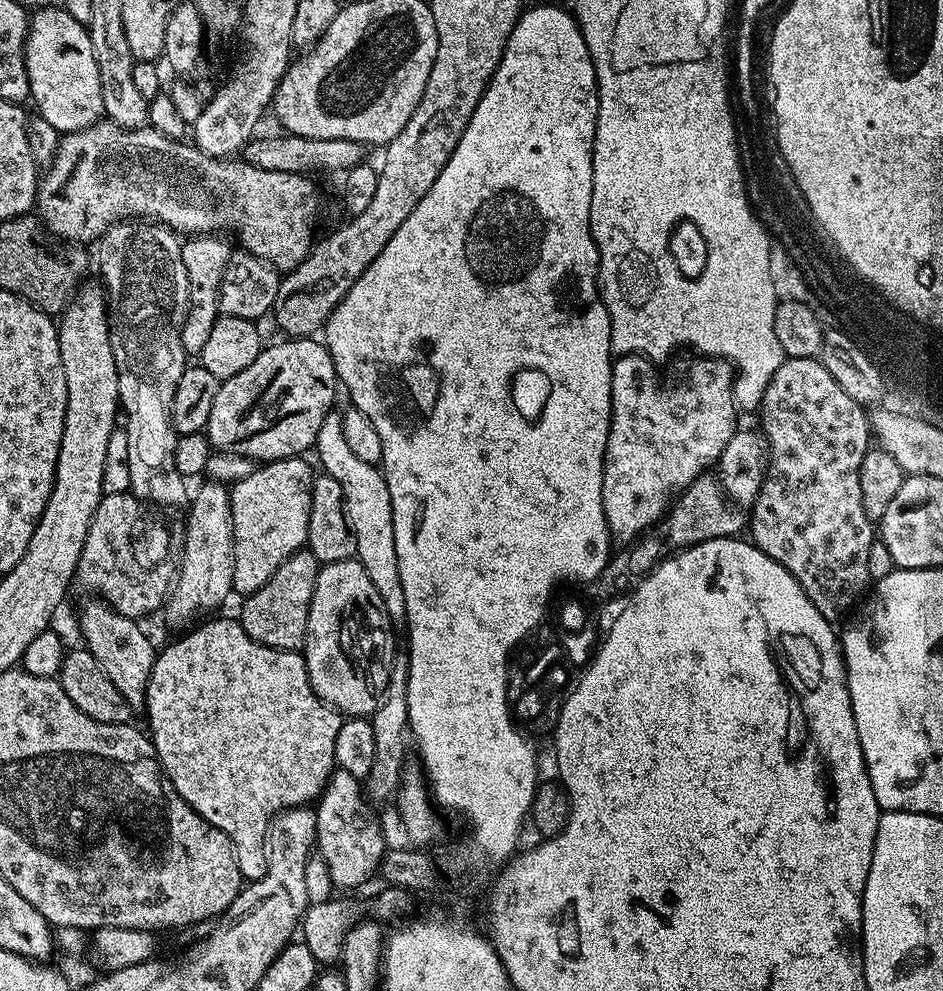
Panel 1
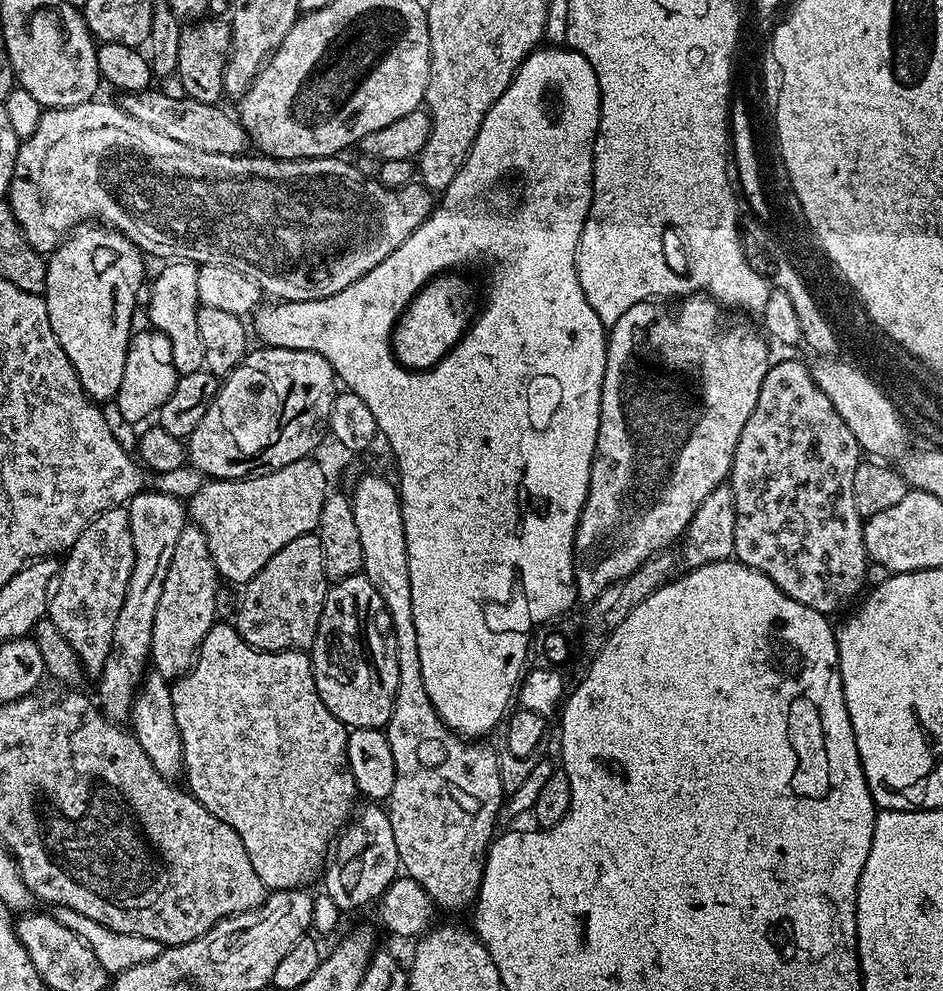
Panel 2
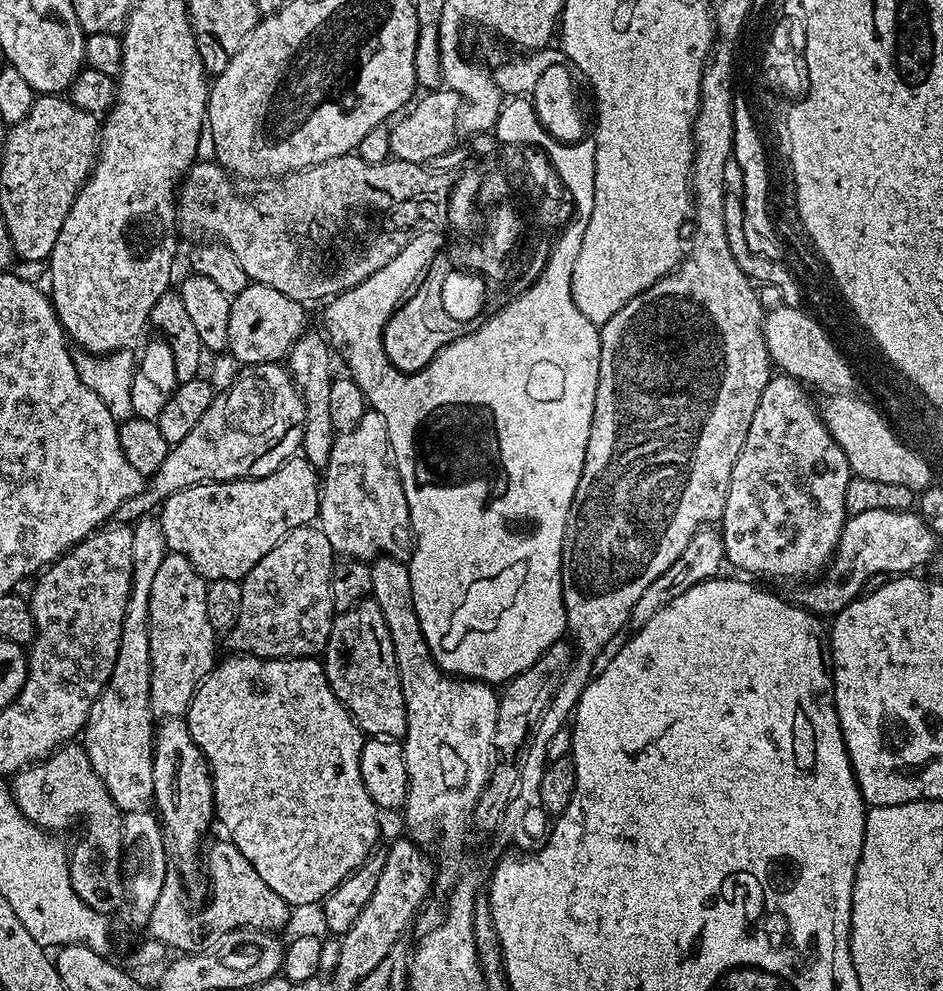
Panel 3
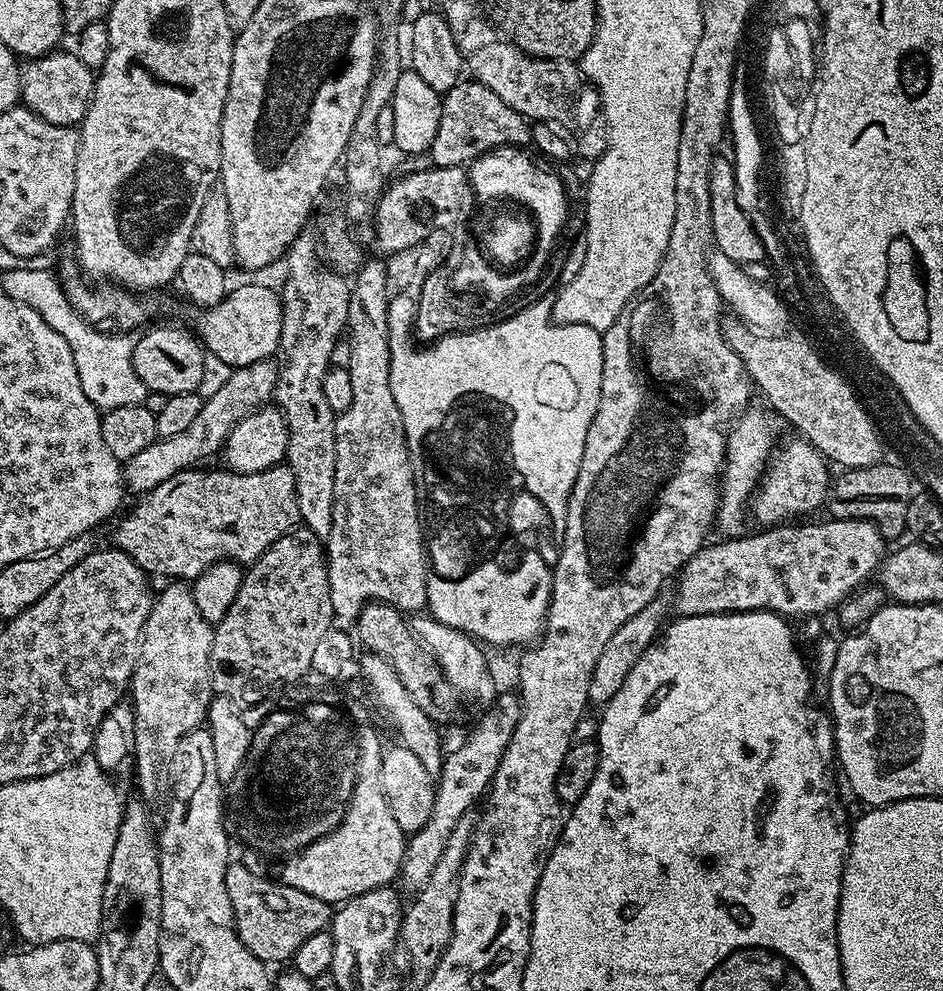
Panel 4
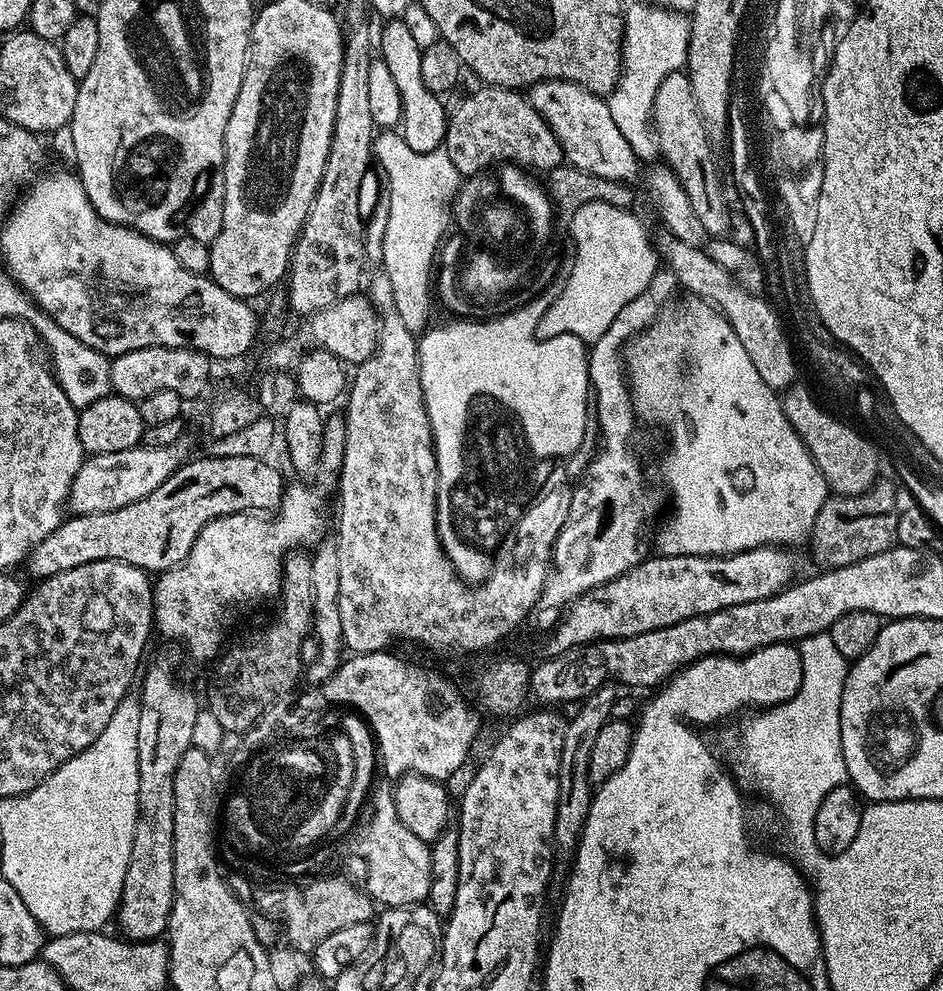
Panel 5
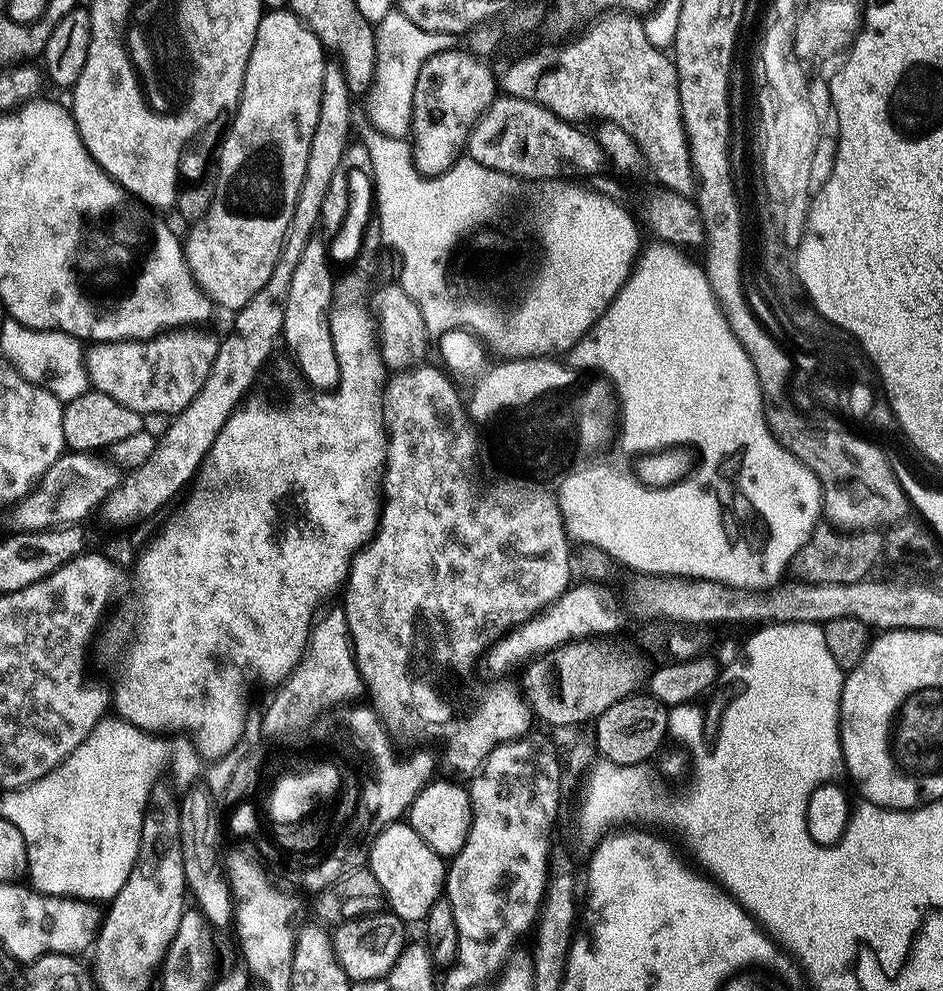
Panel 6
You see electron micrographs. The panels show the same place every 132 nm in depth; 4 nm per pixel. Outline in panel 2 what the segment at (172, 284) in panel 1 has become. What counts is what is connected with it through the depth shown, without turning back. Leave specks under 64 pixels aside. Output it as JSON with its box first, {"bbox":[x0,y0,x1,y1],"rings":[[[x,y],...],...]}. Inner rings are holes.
{"bbox":[98,490,186,722],"rings":[[[142,490],[128,501],[126,507],[130,518],[130,542],[134,542],[134,570],[130,570],[126,598],[122,602],[122,610],[118,610],[118,622],[114,622],[112,649],[98,677],[98,707],[107,720],[117,722],[127,721],[131,717],[132,703],[149,667],[154,614],[158,614],[162,582],[166,582],[166,570],[170,570],[170,558],[174,558],[178,534],[182,534],[186,523],[185,501],[170,494]]]}

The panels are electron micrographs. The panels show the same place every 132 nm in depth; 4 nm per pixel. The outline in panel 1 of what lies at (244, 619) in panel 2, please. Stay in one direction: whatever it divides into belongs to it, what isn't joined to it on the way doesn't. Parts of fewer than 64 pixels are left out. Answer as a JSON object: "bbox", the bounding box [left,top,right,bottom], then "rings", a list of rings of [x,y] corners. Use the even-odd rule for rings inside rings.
{"bbox":[238,550,321,652],"rings":[[[301,550],[290,554],[290,558],[286,558],[286,562],[282,562],[282,566],[278,566],[278,570],[274,570],[274,574],[270,574],[266,586],[254,590],[254,594],[243,597],[241,604],[244,605],[240,608],[238,619],[246,630],[246,634],[252,640],[265,644],[268,648],[277,648],[283,652],[300,652],[303,649],[304,640],[307,638],[307,619],[311,599],[314,598],[315,580],[318,578],[320,570],[321,563],[314,558],[312,552]]]}

